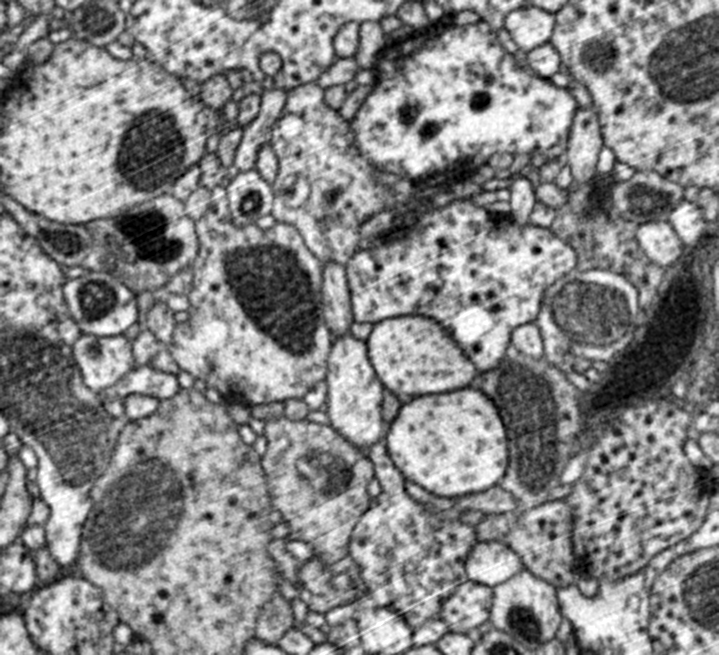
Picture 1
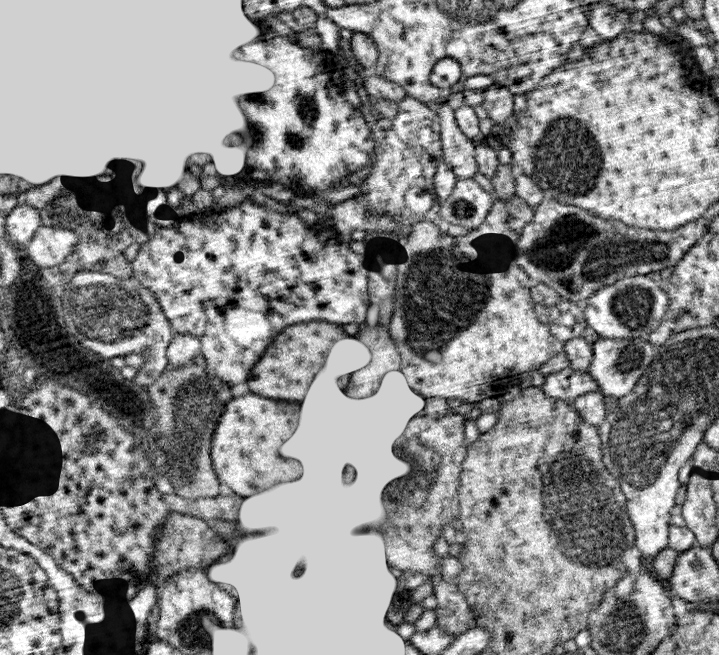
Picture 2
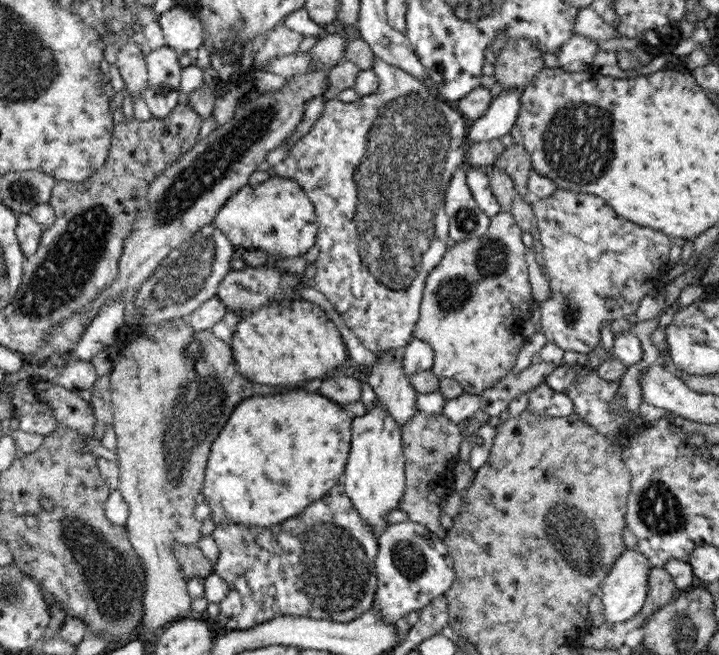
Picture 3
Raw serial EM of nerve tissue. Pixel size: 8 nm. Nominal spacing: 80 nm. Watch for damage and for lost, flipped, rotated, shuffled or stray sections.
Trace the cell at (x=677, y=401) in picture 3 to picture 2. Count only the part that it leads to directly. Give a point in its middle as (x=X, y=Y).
(x=617, y=365)

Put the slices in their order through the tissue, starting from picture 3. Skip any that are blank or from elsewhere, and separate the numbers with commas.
3, 1, 2

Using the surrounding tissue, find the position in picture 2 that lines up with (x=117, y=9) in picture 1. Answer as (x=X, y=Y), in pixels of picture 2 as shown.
(x=597, y=6)

